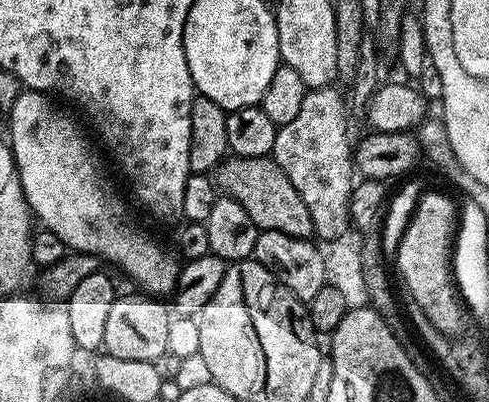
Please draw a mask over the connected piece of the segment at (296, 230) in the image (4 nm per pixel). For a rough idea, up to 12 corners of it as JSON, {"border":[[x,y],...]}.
{"border":[[272,157],[226,158],[220,190],[258,229],[314,238]]}

